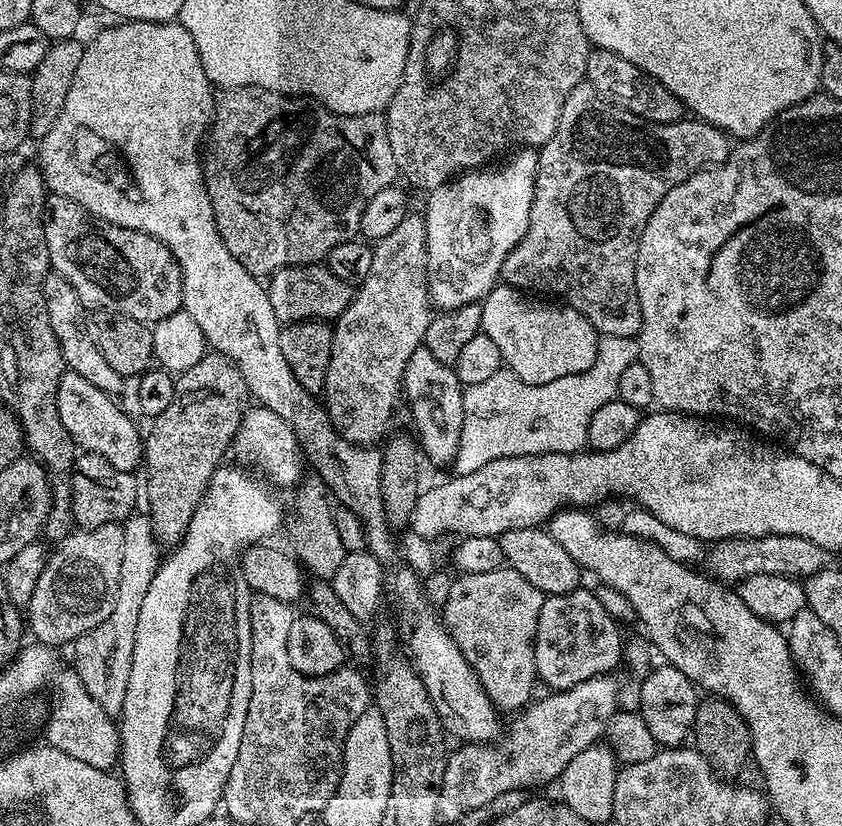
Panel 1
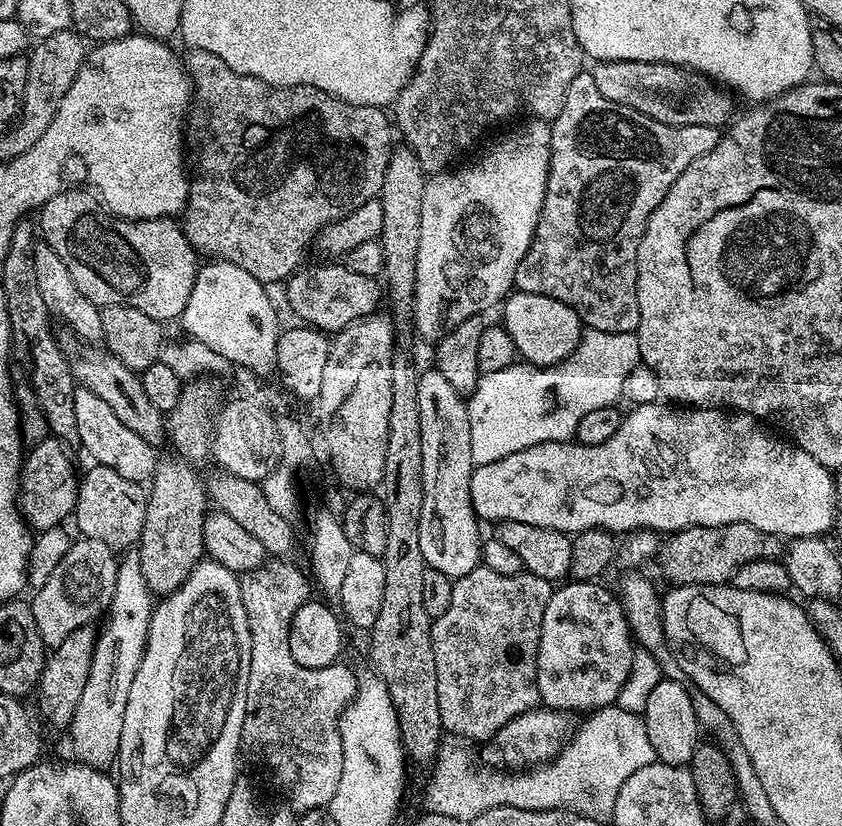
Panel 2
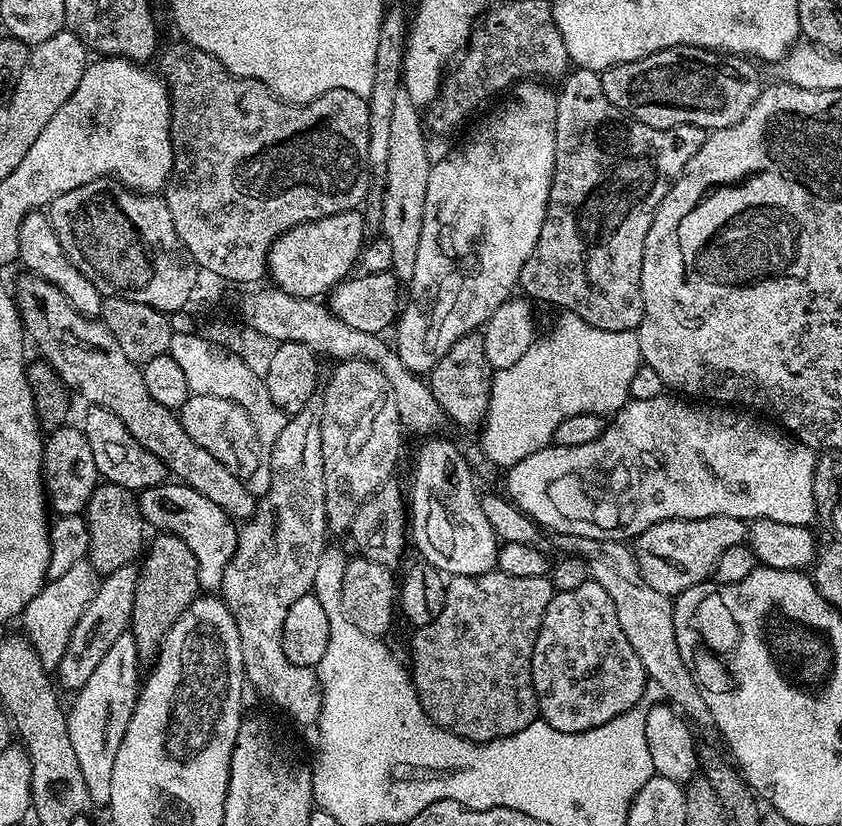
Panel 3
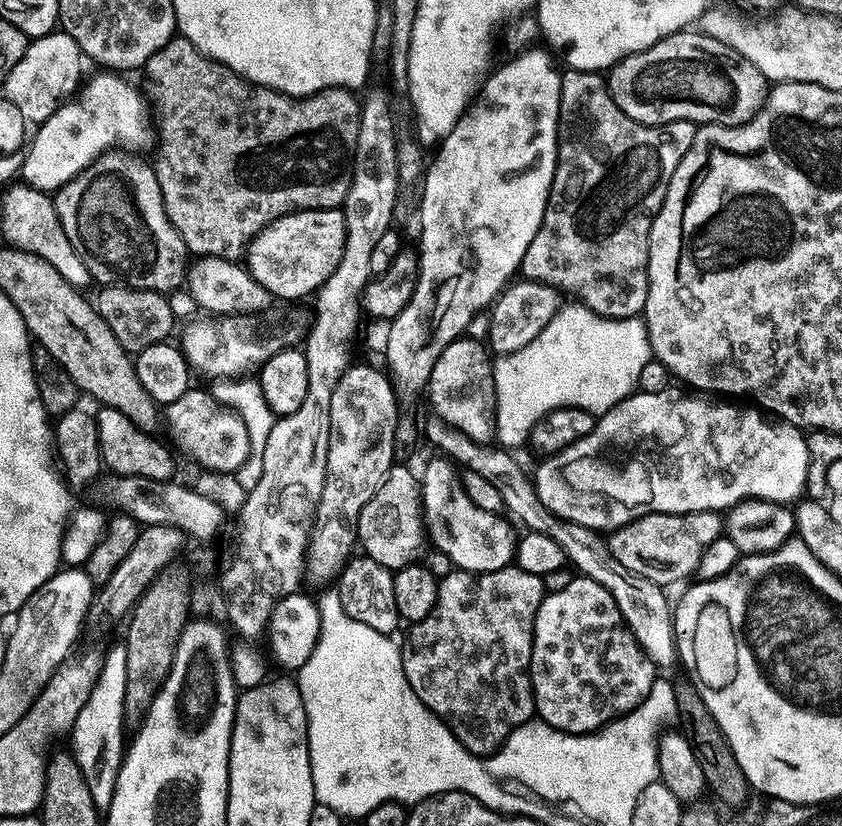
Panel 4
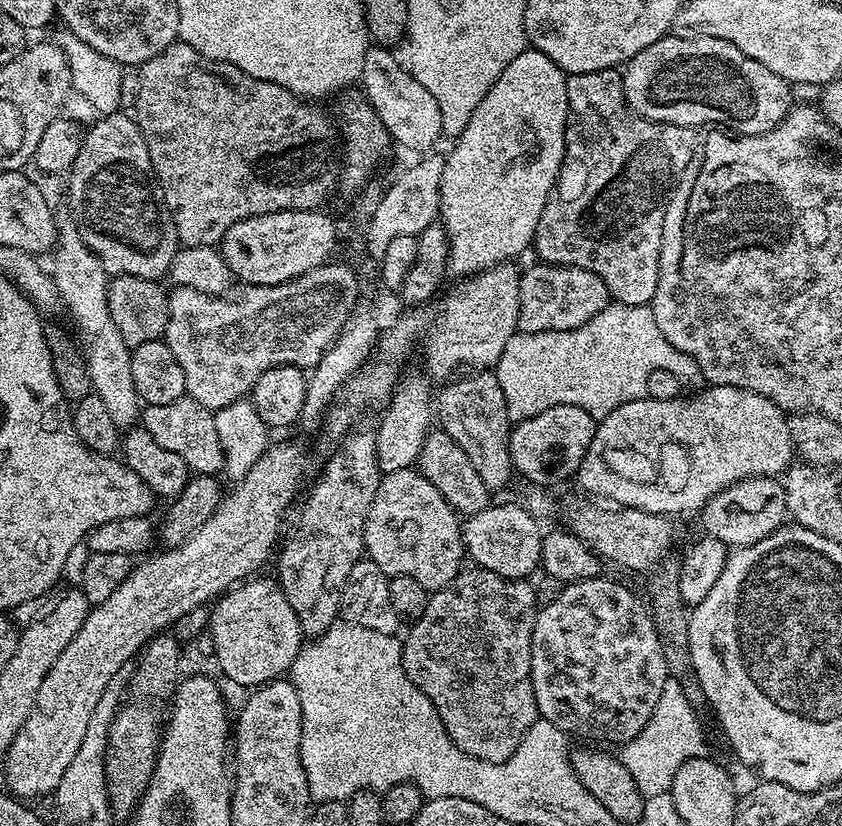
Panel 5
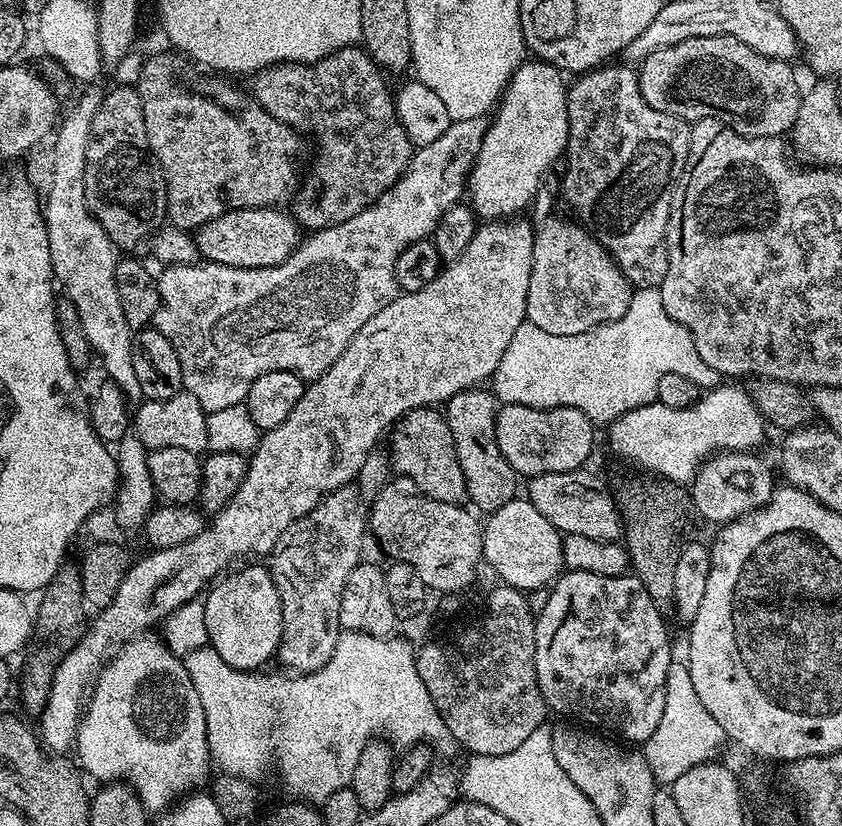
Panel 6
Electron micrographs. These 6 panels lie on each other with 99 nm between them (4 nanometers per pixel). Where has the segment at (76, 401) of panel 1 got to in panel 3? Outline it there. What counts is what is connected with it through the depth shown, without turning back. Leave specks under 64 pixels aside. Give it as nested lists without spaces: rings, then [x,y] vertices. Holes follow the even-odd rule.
[[[95,406],[87,410],[89,412],[84,416],[82,431],[86,434],[86,442],[90,442],[94,466],[101,481],[123,488],[143,490],[158,486],[169,479],[167,466],[157,456],[150,454],[150,450],[146,450],[146,446],[142,446],[142,442],[138,442],[138,438],[134,438],[134,434],[130,434],[126,426],[122,426],[122,422],[113,412]]]

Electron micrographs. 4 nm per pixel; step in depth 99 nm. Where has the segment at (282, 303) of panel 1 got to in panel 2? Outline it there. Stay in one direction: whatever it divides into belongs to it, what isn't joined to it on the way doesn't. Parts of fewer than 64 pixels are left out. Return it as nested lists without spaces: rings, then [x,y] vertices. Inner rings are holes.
[[[324,262],[321,268],[309,272],[297,270],[288,277],[288,308],[309,328],[318,328],[325,334],[335,334],[357,320],[373,315],[382,300],[382,284],[377,277],[354,274],[340,262]]]

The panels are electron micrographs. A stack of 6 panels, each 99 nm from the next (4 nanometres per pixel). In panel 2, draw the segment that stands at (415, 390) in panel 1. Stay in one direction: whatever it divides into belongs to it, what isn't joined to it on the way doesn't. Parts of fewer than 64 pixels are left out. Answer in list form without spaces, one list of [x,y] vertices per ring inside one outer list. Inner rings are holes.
[[[438,370],[431,371],[421,371],[418,376],[418,414],[422,418],[422,510],[418,518],[418,542],[422,542],[422,558],[427,567],[459,578],[482,564],[482,524],[470,498],[470,478],[474,471],[470,418],[465,397]]]

